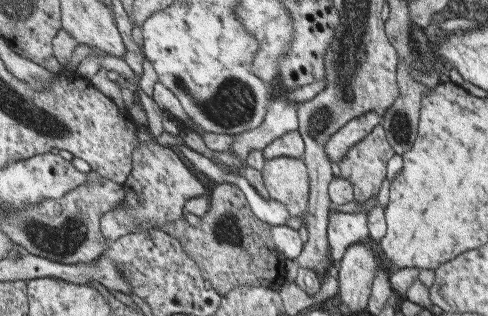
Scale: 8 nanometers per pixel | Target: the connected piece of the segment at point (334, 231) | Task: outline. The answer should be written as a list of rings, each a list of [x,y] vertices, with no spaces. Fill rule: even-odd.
[[[329,212],[327,237],[333,262],[342,260],[349,246],[370,240],[367,218],[368,212],[359,214]]]

